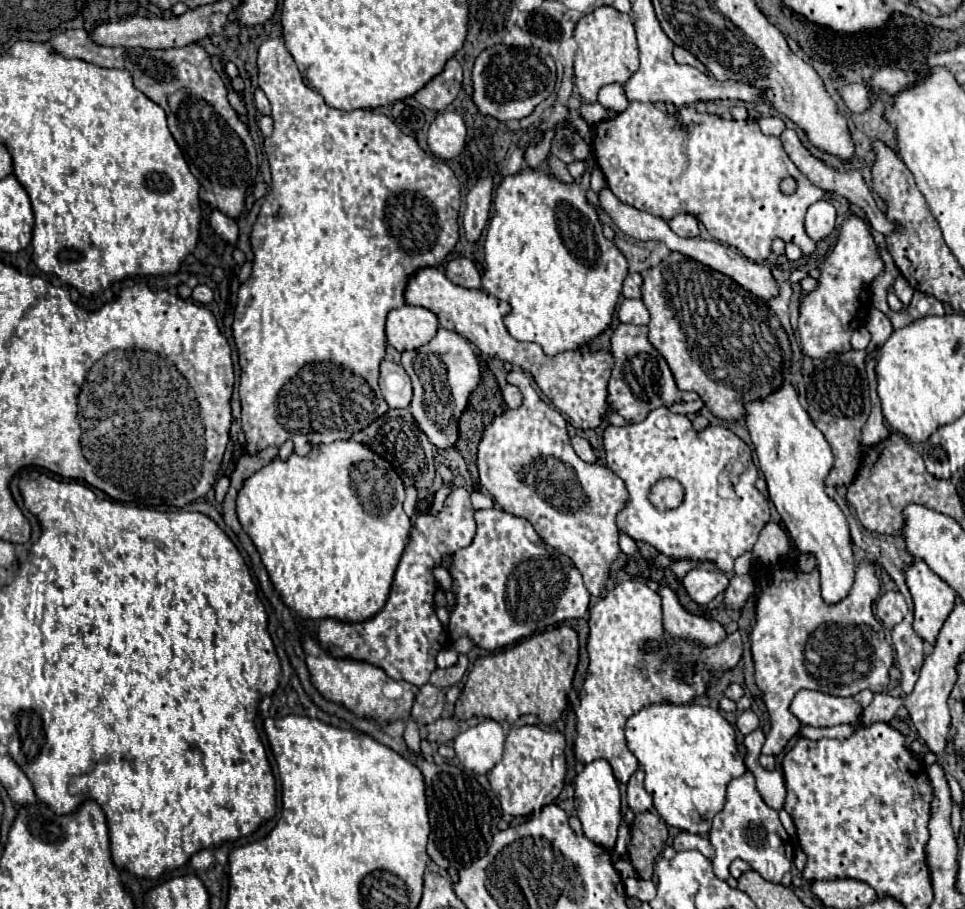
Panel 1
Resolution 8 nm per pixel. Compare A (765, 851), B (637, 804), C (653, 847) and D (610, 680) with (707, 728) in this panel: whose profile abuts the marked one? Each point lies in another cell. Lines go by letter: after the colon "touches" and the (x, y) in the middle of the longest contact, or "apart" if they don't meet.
A: touches (725, 799)
B: touches (646, 789)
C: touches (661, 817)
D: touches (639, 710)

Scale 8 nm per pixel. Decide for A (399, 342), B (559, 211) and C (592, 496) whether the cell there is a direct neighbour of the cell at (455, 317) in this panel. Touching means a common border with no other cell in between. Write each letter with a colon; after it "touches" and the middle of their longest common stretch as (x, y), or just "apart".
A: touches (428, 310)
B: touches (521, 340)
C: touches (557, 409)

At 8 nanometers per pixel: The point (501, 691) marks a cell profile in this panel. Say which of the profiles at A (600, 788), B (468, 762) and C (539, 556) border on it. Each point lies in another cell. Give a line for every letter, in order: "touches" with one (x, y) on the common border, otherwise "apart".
A: apart
B: touches (492, 720)
C: touches (552, 627)

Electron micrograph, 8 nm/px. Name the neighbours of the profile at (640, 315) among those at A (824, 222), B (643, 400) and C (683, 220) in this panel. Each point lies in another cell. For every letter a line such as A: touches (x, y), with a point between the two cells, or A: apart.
A: apart
B: touches (634, 324)
C: apart

